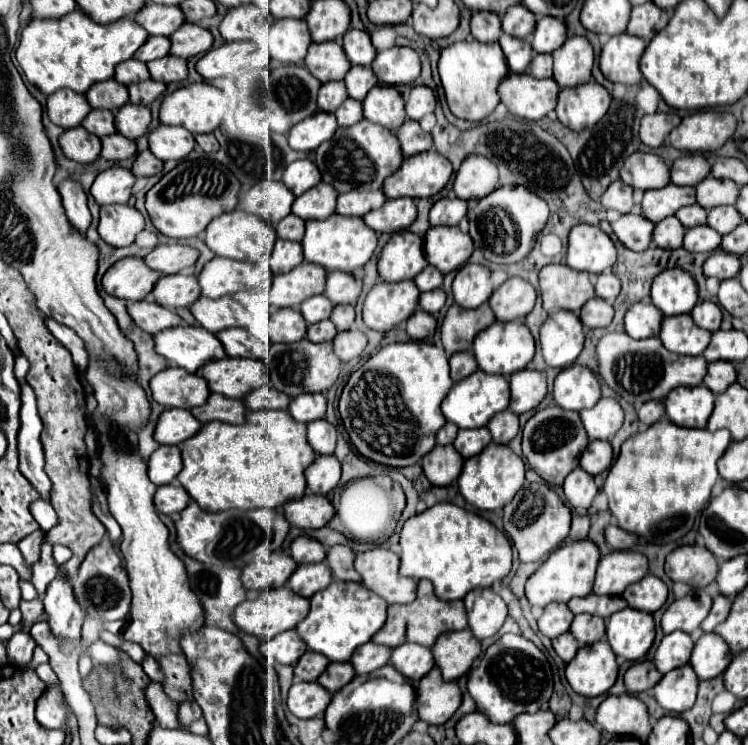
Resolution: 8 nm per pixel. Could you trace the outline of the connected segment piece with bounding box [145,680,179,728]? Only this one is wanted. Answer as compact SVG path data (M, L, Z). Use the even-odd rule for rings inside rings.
M151 680L147 686L145 686L145 698L147 698L147 704L151 706L157 722L163 726L163 728L177 728L179 726L179 720L177 720L177 704L171 702L165 694L163 694L163 688L159 682Z

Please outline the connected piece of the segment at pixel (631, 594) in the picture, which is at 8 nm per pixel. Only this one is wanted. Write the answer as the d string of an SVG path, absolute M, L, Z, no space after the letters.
M647 574L643 580L631 584L625 588L623 598L631 608L643 610L643 612L655 612L659 610L667 600L667 586L661 578Z

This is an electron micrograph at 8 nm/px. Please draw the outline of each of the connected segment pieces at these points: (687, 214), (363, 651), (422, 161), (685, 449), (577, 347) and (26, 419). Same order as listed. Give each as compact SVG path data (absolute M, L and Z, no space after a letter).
M691 204L691 206L679 208L679 210L675 212L675 216L679 218L679 222L681 222L685 228L693 228L693 226L705 224L705 220L707 220L707 210L701 208L699 204Z
M367 642L355 650L355 654L351 656L351 664L357 674L369 674L385 666L389 662L389 656L391 656L391 648Z
M421 152L403 160L403 166L395 174L391 174L391 178L387 178L387 182L383 184L383 192L387 198L403 198L403 196L429 198L441 192L441 188L449 182L451 174L453 174L451 162L445 156L437 152Z
M667 418L655 422L645 432L639 432L623 442L621 454L609 468L603 492L609 498L609 510L617 518L619 528L643 538L649 544L669 544L683 538L695 524L697 514L707 506L715 480L719 478L717 460L727 450L731 434L727 430L709 432L697 428L681 428Z
M557 310L547 316L539 330L541 352L547 366L567 368L583 350L583 324L569 310Z
M19 380L21 386L21 428L17 434L19 442L19 470L23 476L37 488L43 500L49 500L51 492L51 482L47 474L43 472L43 448L41 448L41 418L37 409L37 398L33 388L25 382Z

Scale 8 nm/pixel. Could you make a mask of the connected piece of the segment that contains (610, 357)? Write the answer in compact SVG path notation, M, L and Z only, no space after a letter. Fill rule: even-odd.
M609 332L597 342L597 364L605 384L635 408L649 400L663 400L677 386L699 386L707 372L701 356L683 358L665 350L657 336L635 340L625 332Z

